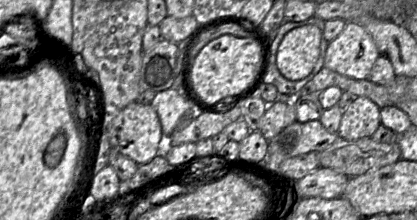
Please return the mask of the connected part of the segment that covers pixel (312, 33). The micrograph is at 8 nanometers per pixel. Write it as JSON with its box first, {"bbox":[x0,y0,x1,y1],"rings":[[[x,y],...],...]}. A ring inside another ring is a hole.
{"bbox":[277,24,322,81],"rings":[[[305,24],[288,31],[277,48],[277,67],[287,79],[300,81],[310,74],[321,51],[322,30]]]}

